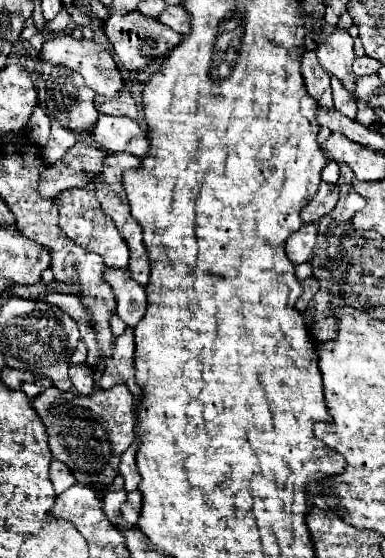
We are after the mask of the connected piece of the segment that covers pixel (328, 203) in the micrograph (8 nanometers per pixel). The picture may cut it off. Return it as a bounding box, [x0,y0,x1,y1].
[301,182,339,222]

